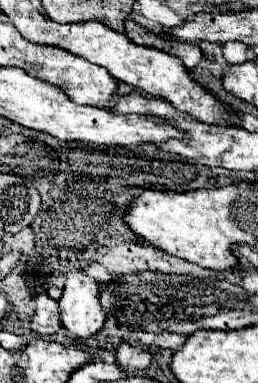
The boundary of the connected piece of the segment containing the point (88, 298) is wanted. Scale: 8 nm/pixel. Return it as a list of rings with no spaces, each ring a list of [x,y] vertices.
[[[73,271],[67,275],[63,295],[59,299],[61,325],[69,335],[85,339],[101,331],[107,313],[99,305],[99,281]]]

